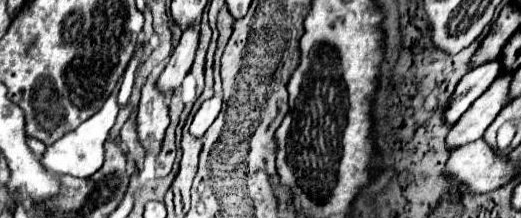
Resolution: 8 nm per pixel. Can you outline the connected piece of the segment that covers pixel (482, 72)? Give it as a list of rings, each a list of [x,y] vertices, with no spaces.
[[[499,59],[485,63],[477,69],[471,69],[455,87],[453,99],[449,99],[449,107],[445,109],[445,123],[453,125],[457,119],[469,109],[469,105],[497,79],[501,73],[501,63]]]

